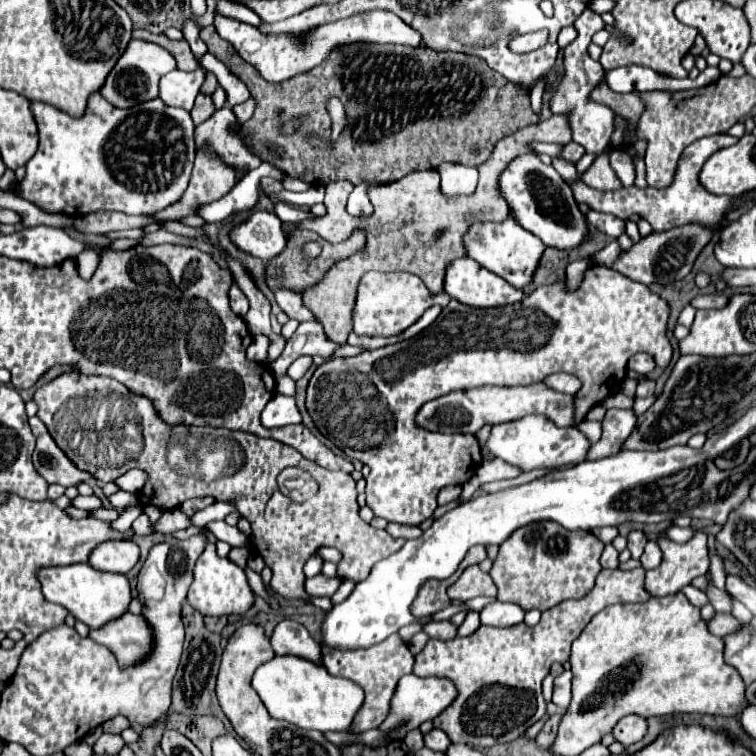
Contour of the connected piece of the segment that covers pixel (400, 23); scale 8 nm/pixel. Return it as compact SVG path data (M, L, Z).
M364 12L364 14L356 14L320 28L312 28L312 32L306 32L304 38L302 36L264 36L258 28L248 26L248 24L240 24L238 20L232 18L222 18L214 14L214 26L216 32L228 40L238 54L252 64L262 76L266 76L270 82L280 82L286 78L292 78L296 74L308 72L310 68L318 66L324 56L328 56L336 46L340 44L352 44L352 42L376 42L376 44L406 44L406 46L424 46L422 36L410 28L404 20L400 20L396 14L392 12Z

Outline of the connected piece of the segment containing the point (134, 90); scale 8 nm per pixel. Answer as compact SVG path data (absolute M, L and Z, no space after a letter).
M130 40L128 48L124 50L120 60L116 62L112 72L108 74L104 86L100 88L100 94L114 106L132 108L132 106L136 106L140 102L154 100L158 96L158 80L164 74L172 72L174 68L176 68L176 60L162 46L148 44L144 40Z

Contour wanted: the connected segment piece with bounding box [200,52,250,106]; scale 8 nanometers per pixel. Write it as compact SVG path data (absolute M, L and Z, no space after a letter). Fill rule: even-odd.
M206 52L206 54L200 58L200 62L202 62L202 66L204 66L206 70L210 70L210 72L218 78L220 86L222 86L224 92L226 92L226 102L228 102L230 106L242 104L242 102L246 102L246 100L250 98L250 92L248 92L248 88L240 82L240 78L238 78L238 76L232 76L232 74L224 68L224 64L222 64L220 60L216 60L210 52Z

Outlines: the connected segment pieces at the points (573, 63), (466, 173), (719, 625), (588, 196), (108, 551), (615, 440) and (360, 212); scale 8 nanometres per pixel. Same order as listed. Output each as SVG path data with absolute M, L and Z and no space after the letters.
M586 8L576 18L574 28L578 30L578 38L564 50L564 72L562 72L558 86L552 90L552 98L548 100L552 114L562 114L568 118L572 140L584 146L586 152L590 154L602 154L614 132L614 112L608 106L596 104L590 100L590 92L604 80L604 68L596 60L590 58L588 44L598 30L604 30L604 26L606 26L604 20L590 8Z
M444 162L438 168L440 176L442 176L442 192L446 196L454 196L454 194L472 194L476 190L476 182L478 182L478 172L476 168L470 166L462 166L462 164L454 164L454 162Z
M716 614L710 622L708 622L708 628L714 636L728 636L730 632L738 632L742 628L742 622L736 620L732 614Z
M716 134L716 136L706 136L696 140L696 144L690 144L688 148L684 148L682 156L680 156L680 164L676 168L676 176L672 180L672 184L668 188L618 188L618 190L594 190L590 186L586 186L584 182L576 182L572 186L574 198L578 204L586 204L596 212L608 212L614 214L618 218L628 218L632 214L638 214L640 218L648 220L650 226L654 230L670 230L676 226L684 226L690 222L696 224L704 224L704 226L718 226L722 222L722 216L732 208L732 200L728 196L714 196L710 192L706 192L702 188L702 184L698 184L698 174L700 174L700 164L704 164L704 160L708 160L714 152L718 152L720 148L732 146L736 144L736 138L730 138L726 134Z
M132 540L104 542L90 556L90 566L104 572L128 574L140 558L140 548Z
M610 408L610 410L606 410L602 426L604 426L604 434L602 434L600 442L592 444L586 460L598 460L598 458L612 456L612 454L620 452L622 442L630 436L630 432L636 426L634 410Z
M362 182L358 186L354 186L350 198L348 198L348 204L346 204L346 210L352 214L352 216L368 216L372 212L372 204L370 204L370 198L368 198L368 190L372 186L380 186L376 182Z

